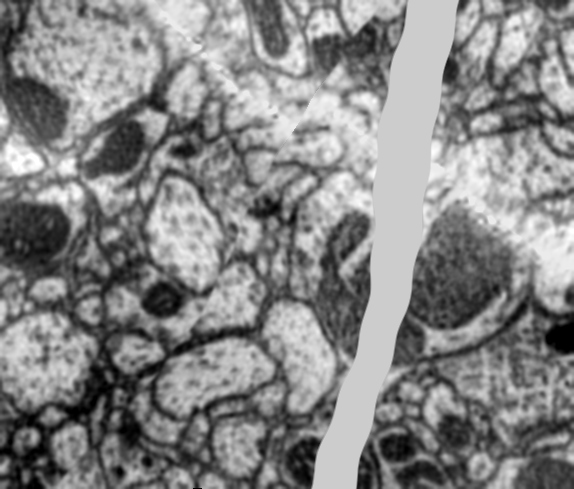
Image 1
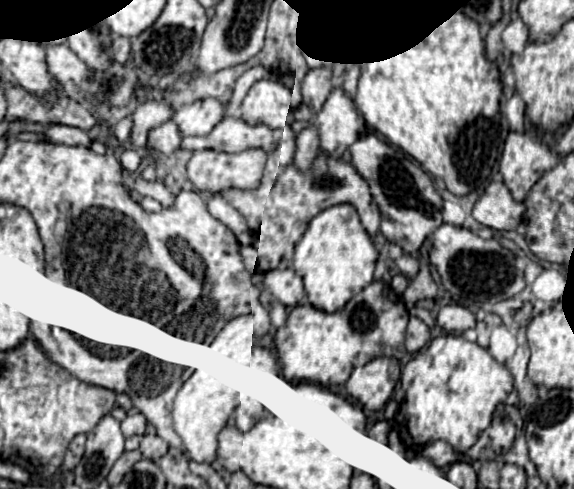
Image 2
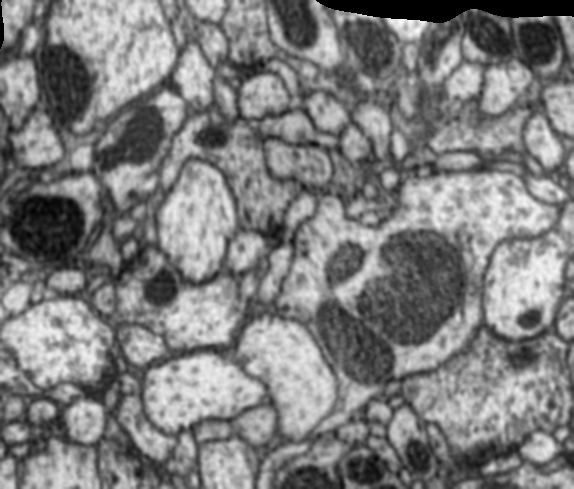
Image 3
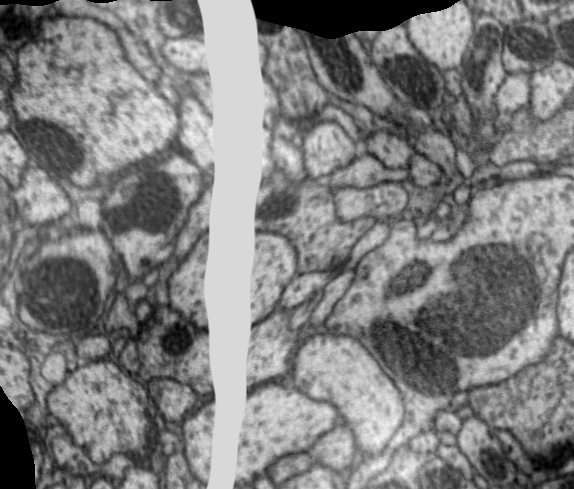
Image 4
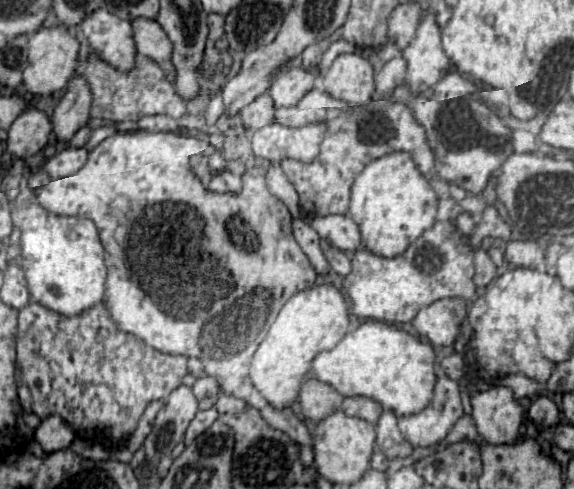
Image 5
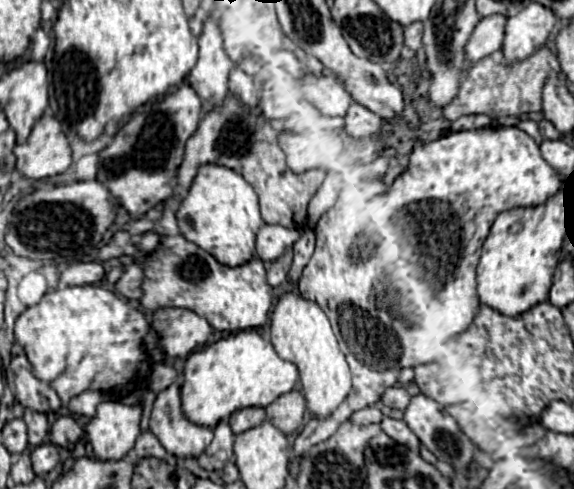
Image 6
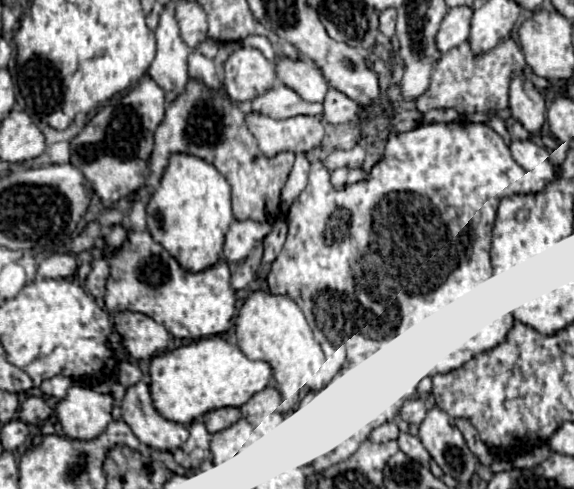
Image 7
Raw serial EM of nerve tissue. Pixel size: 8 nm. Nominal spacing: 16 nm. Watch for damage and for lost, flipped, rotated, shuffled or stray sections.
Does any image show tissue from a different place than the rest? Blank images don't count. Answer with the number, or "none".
none

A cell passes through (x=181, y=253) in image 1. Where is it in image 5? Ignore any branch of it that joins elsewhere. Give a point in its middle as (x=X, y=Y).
(x=394, y=208)

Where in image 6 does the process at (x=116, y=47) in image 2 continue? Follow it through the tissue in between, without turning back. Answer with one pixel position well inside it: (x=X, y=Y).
(x=413, y=33)

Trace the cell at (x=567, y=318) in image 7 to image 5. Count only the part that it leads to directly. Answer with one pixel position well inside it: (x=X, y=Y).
(x=61, y=255)

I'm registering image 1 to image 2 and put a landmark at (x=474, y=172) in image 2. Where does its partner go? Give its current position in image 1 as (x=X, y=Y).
(x=41, y=125)

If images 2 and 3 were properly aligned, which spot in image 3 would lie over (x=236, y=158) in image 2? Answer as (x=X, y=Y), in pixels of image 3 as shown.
(x=289, y=148)

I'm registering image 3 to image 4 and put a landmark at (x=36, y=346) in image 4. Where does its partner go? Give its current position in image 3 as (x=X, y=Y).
(x=6, y=271)

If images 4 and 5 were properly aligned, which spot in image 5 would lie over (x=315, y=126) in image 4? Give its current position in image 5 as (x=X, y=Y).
(x=359, y=56)

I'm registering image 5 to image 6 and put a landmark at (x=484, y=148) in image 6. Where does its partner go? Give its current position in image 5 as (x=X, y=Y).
(x=142, y=152)

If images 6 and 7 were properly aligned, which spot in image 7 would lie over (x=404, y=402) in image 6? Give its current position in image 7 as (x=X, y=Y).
(x=420, y=415)

